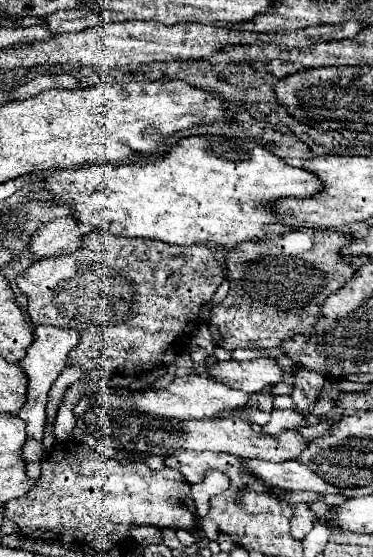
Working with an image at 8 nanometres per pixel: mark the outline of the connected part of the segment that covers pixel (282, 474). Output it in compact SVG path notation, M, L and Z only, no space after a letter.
M246 460L246 468L262 478L270 486L278 486L284 490L312 490L320 494L340 494L338 486L326 484L326 480L320 480L310 468L304 468L298 460L290 462L264 462L264 460Z

